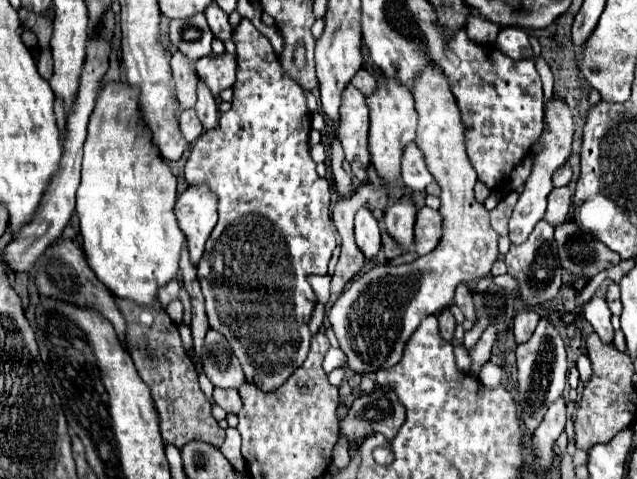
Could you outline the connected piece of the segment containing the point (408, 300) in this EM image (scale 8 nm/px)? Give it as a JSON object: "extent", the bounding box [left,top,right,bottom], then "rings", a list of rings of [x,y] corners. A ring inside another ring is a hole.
{"extent":[329,65,499,375],"rings":[[[429,65],[419,75],[413,97],[419,113],[417,147],[423,151],[427,169],[441,187],[439,213],[443,217],[443,237],[437,249],[411,263],[375,265],[357,275],[331,307],[329,321],[341,349],[347,353],[347,367],[359,375],[371,375],[381,367],[397,365],[417,325],[427,315],[449,307],[459,283],[471,283],[489,275],[499,257],[499,235],[489,225],[489,211],[473,195],[477,173],[465,153],[459,109],[441,69]]]}

